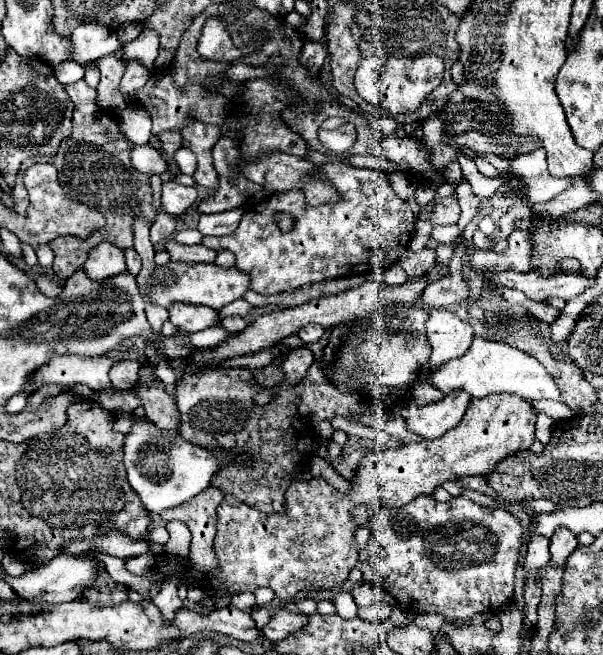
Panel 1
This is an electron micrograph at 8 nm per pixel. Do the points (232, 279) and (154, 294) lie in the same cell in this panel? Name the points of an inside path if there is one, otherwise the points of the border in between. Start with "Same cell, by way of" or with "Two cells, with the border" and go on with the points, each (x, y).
Same cell, by way of (213, 282)

